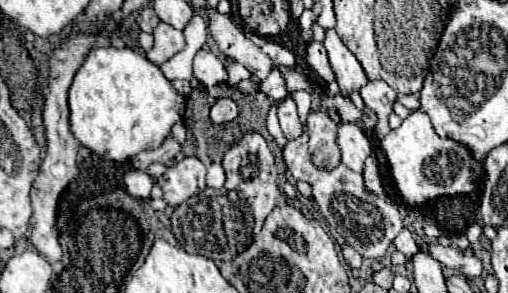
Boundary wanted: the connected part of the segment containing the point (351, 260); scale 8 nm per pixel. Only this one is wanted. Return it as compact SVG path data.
M349 245L343 247L343 257L349 263L349 267L353 267L353 269L359 269L361 263L363 263L363 257L353 247L349 247Z

